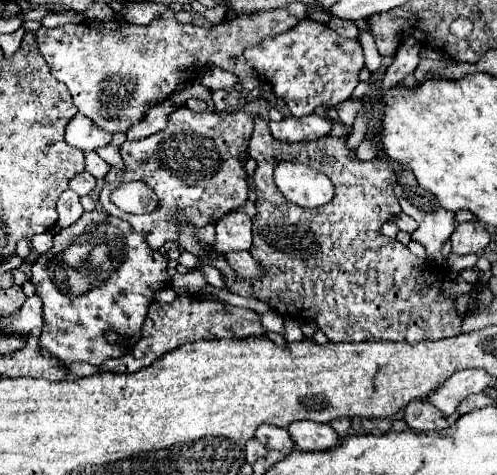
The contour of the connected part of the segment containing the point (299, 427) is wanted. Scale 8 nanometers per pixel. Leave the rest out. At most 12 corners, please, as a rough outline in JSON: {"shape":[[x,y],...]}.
{"shape":[[292,422],[298,450],[328,450],[340,442],[330,424]]}

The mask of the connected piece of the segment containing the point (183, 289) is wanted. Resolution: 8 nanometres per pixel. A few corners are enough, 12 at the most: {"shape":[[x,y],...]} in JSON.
{"shape":[[200,270],[176,274],[170,286],[178,296],[196,294],[206,286]]}

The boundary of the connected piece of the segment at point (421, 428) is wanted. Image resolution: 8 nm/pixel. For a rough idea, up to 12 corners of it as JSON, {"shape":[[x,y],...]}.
{"shape":[[414,400],[404,422],[416,432],[444,430],[460,418],[440,416],[428,400]]}

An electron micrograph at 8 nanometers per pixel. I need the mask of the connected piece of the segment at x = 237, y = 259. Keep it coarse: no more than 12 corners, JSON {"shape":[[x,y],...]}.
{"shape":[[230,250],[224,258],[242,278],[260,278],[264,270],[246,250]]}

